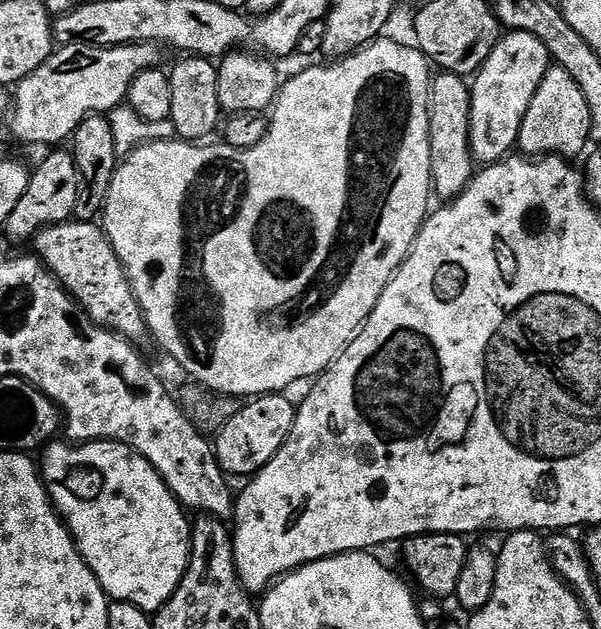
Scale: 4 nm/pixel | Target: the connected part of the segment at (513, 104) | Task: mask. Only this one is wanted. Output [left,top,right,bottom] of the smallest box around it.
[470,31,552,166]

